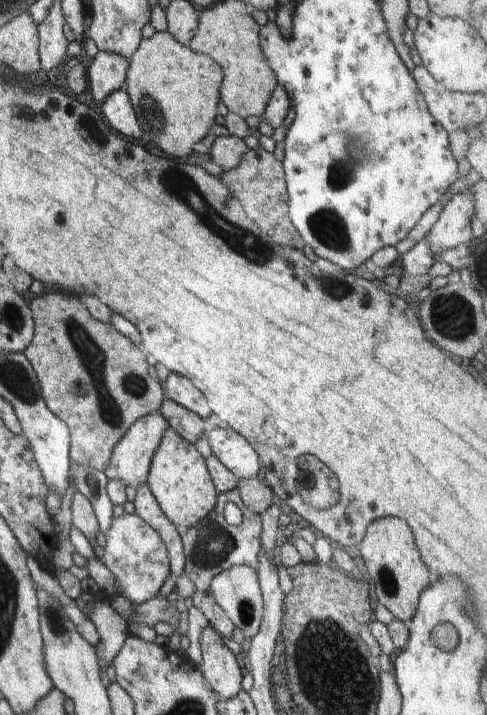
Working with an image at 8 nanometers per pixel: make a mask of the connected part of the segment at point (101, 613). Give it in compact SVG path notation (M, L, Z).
M100 595L95 604L96 608L90 619L99 634L99 641L95 647L98 664L100 669L110 669L114 657L122 648L128 635L127 624L124 618L110 607L108 596Z

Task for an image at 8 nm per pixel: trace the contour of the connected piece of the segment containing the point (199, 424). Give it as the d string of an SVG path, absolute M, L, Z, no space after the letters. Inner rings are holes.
M170 398L162 400L159 411L166 418L168 426L190 444L196 444L209 429L207 421Z

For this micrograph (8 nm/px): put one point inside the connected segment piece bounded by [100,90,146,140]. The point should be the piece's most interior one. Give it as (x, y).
(117, 109)

